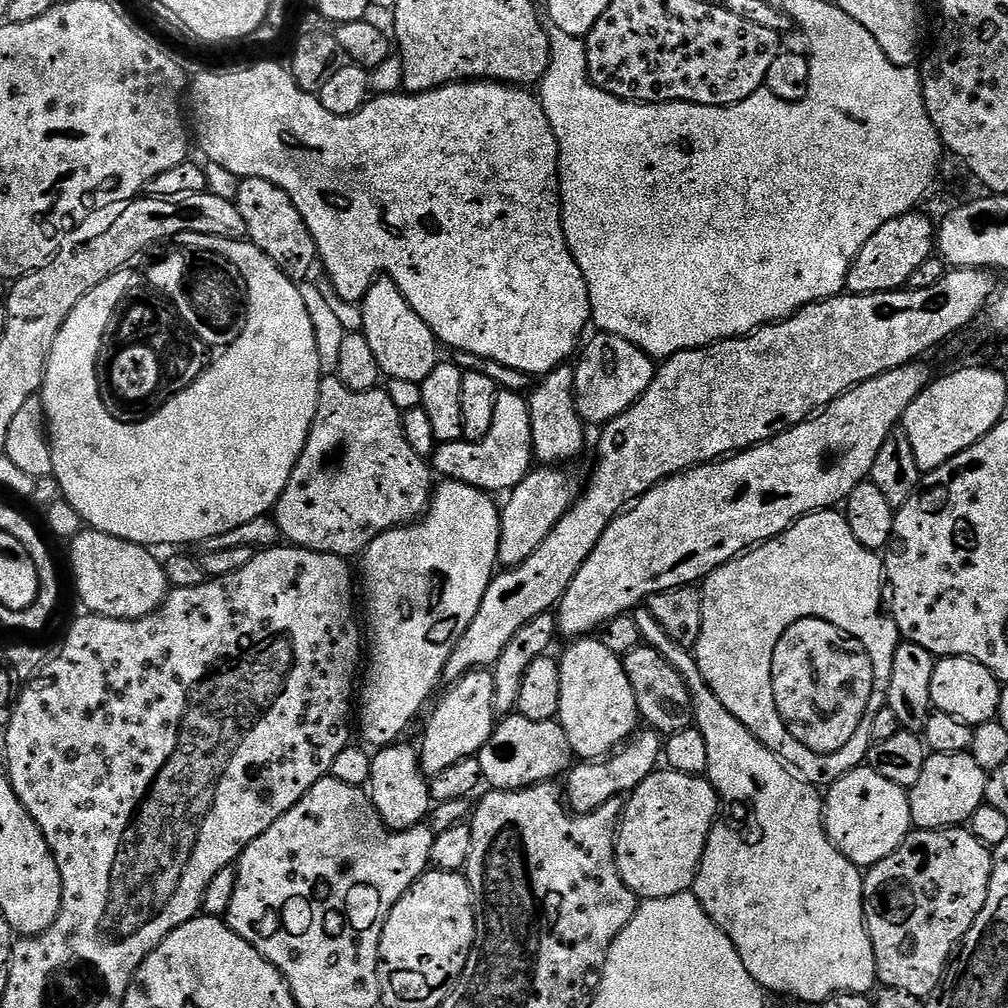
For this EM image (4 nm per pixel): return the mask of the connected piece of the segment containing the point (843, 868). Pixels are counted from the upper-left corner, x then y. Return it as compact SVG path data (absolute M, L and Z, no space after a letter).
M647 606L635 609L634 619L640 631L641 641L647 647L658 650L660 657L682 678L682 682L688 688L688 693L692 696L694 727L700 731L702 738L706 738L706 751L710 757L706 778L715 786L716 794L722 801L722 815L713 824L708 835L700 869L690 889L692 895L698 898L702 910L706 910L706 914L713 922L728 935L730 942L734 942L734 950L738 950L738 958L742 958L742 966L746 966L746 970L750 970L752 977L760 983L760 987L769 993L785 992L786 995L793 996L794 999L801 1000L804 1004L816 1004L816 1006L823 1005L825 1000L829 1000L833 994L838 992L869 995L873 991L871 988L877 987L878 981L874 946L868 937L868 925L864 922L864 872L833 846L824 828L824 802L821 793L816 793L819 792L817 785L810 784L807 780L797 776L761 740L754 738L754 734L750 734L750 730L746 730L746 726L742 726L742 722L738 722L738 718L734 718L734 714L730 714L730 710L726 710L722 702L718 702L714 690L710 690L706 678L702 678L702 670L698 670L695 655L689 649L678 646L678 642L674 642L674 638L666 634L666 630L658 623L658 618L650 614Z

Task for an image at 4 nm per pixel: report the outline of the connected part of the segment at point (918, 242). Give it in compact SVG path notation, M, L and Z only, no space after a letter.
M920 210L907 212L886 222L886 226L882 226L882 230L878 230L878 234L874 234L874 238L870 238L870 242L866 242L866 246L862 246L862 250L856 256L856 261L850 266L847 291L865 296L871 292L894 292L903 289L907 285L910 274L914 274L915 268L922 266L922 262L926 262L934 254L937 231L934 220L932 224L931 218L923 216Z

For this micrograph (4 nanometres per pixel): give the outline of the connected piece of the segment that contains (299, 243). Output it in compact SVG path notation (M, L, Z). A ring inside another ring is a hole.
M243 178L235 201L246 222L247 239L258 246L258 250L265 252L291 280L307 281L311 277L308 275L312 267L318 264L316 243L302 214L298 214L298 206L294 206L290 194L274 186L274 182L266 182L266 178Z

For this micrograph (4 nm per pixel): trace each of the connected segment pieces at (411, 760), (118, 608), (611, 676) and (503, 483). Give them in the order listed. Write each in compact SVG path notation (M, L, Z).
M404 743L389 744L371 757L372 769L367 782L373 806L392 832L409 832L412 828L423 825L434 807L429 777L420 770L417 745Z
M81 530L71 537L72 544L72 576L76 579L76 592L85 604L89 613L97 616L109 616L115 620L140 620L157 612L164 599L168 597L170 585L164 565L151 556L149 549L142 544L135 544L117 536L95 530Z
M576 638L569 644L572 645L565 650L564 657L558 660L562 682L558 722L566 730L566 738L570 738L573 753L581 761L599 760L615 753L637 731L640 711L630 678L626 678L624 661L619 655L607 649L600 638Z
M501 389L495 399L493 425L486 438L439 443L430 458L430 464L443 479L462 481L492 494L503 493L516 488L518 482L524 480L531 471L534 462L532 446L533 430L527 399L519 392Z

